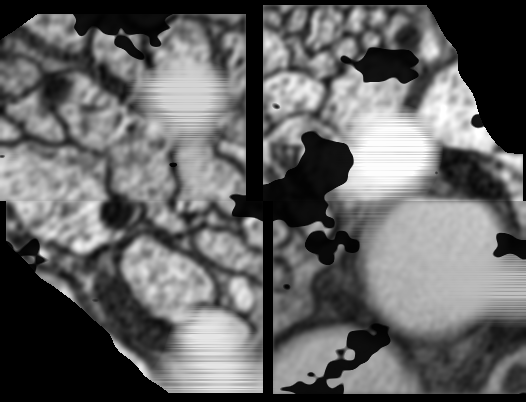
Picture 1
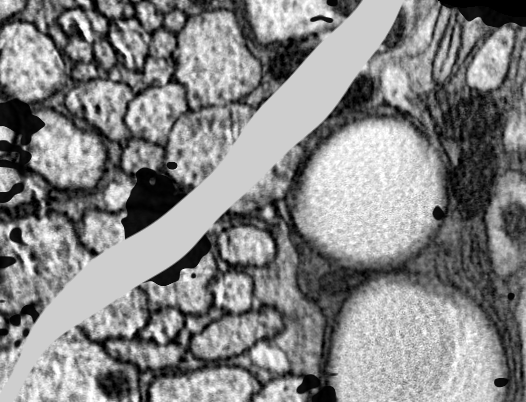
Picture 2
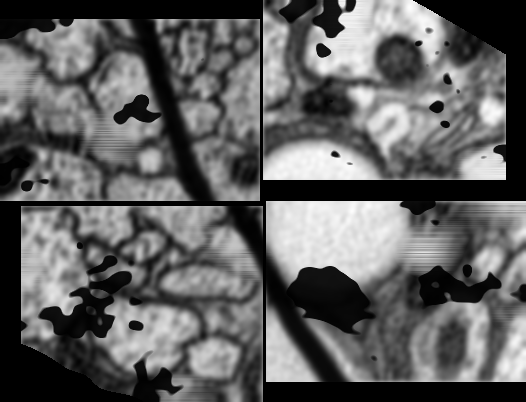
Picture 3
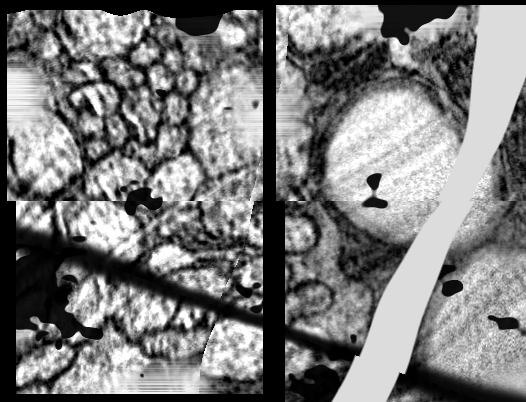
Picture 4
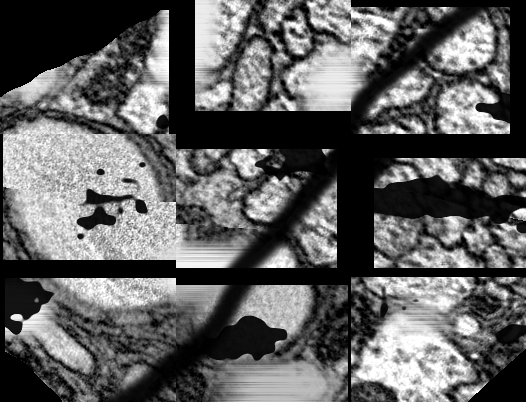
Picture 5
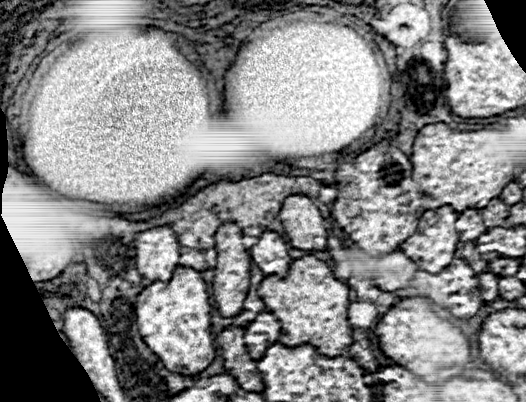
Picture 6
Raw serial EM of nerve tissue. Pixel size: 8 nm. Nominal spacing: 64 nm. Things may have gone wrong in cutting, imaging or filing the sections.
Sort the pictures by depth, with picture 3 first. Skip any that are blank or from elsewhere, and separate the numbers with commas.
3, 6, 5, 2, 1, 4

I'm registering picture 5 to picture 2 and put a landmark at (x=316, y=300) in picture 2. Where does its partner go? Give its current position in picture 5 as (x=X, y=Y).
(x=179, y=208)

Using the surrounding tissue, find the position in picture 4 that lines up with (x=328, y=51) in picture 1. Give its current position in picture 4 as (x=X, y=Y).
(x=163, y=126)

